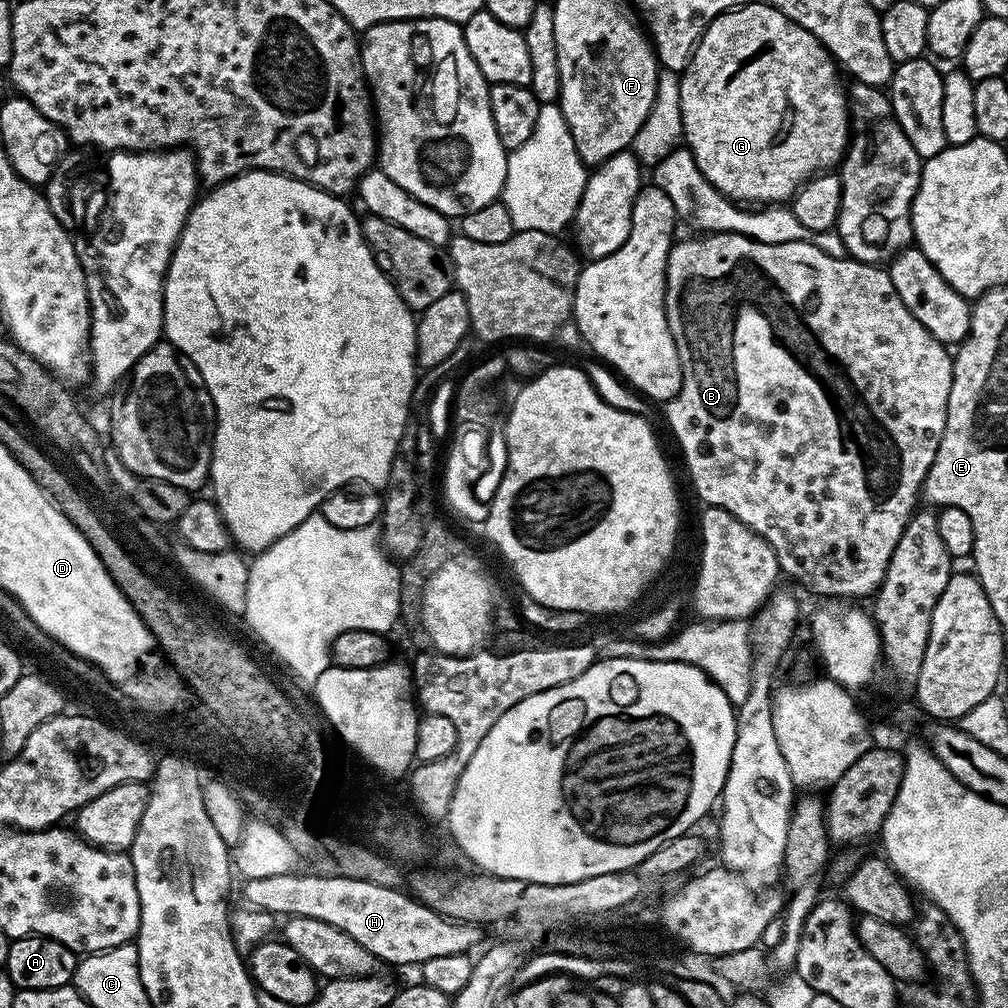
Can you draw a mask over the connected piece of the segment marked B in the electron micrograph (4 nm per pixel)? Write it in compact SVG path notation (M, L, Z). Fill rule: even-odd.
M713 232L701 235L701 237L701 240L682 241L681 239L672 248L669 248L668 265L664 271L664 313L670 321L672 337L676 340L678 358L682 366L682 386L676 397L667 401L666 404L666 408L668 408L668 428L676 435L676 440L680 443L680 452L684 455L684 464L688 467L688 476L692 479L697 494L705 500L703 503L707 507L724 508L734 518L738 518L738 522L742 522L747 528L754 530L754 534L761 536L774 550L774 554L780 563L781 573L785 577L790 576L797 580L806 591L813 592L816 596L824 596L820 598L871 597L884 581L888 563L894 554L894 546L898 546L898 542L902 538L902 530L908 525L908 519L917 507L916 496L918 500L924 487L926 474L938 454L938 446L946 426L946 410L948 409L950 386L952 385L953 357L950 355L949 349L938 343L934 334L930 334L930 330L926 330L926 326L922 326L922 322L918 322L918 318L914 318L914 314L910 314L910 310L906 310L906 302L902 302L902 298L898 298L898 290L894 290L894 282L888 277L887 271L883 267L863 264L862 261L851 258L834 258L830 254L818 250L818 246L811 244L809 240L767 244L733 232Z

